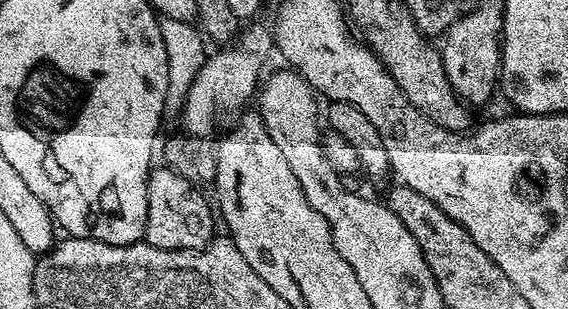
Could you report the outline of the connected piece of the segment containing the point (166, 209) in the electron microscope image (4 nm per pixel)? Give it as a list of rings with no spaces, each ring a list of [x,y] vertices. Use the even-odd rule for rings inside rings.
[[[169,167],[155,168],[148,179],[148,215],[145,244],[161,249],[205,249],[215,240],[216,213],[199,186]]]

